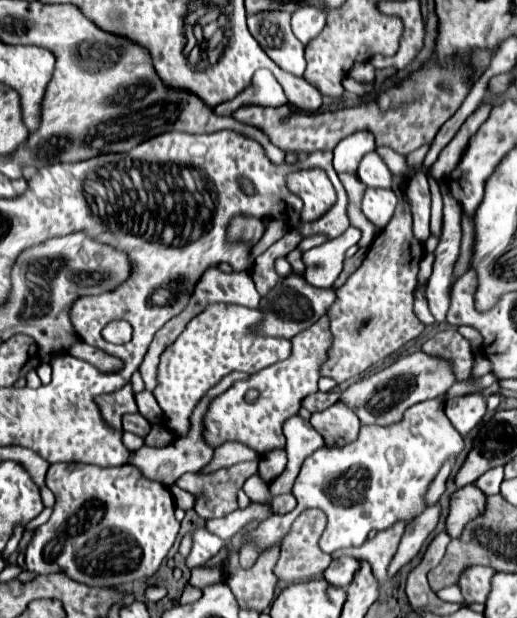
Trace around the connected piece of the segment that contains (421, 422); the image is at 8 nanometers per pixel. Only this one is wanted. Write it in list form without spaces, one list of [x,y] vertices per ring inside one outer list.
[[[441,398],[411,406],[403,420],[391,426],[361,426],[359,438],[343,448],[319,448],[301,466],[293,486],[297,506],[283,516],[269,516],[245,542],[255,540],[259,550],[281,542],[291,522],[307,508],[321,508],[327,514],[327,528],[319,540],[323,552],[355,548],[367,540],[371,530],[385,530],[399,520],[411,522],[425,510],[423,494],[445,460],[463,450],[463,436],[451,426],[441,408]]]

